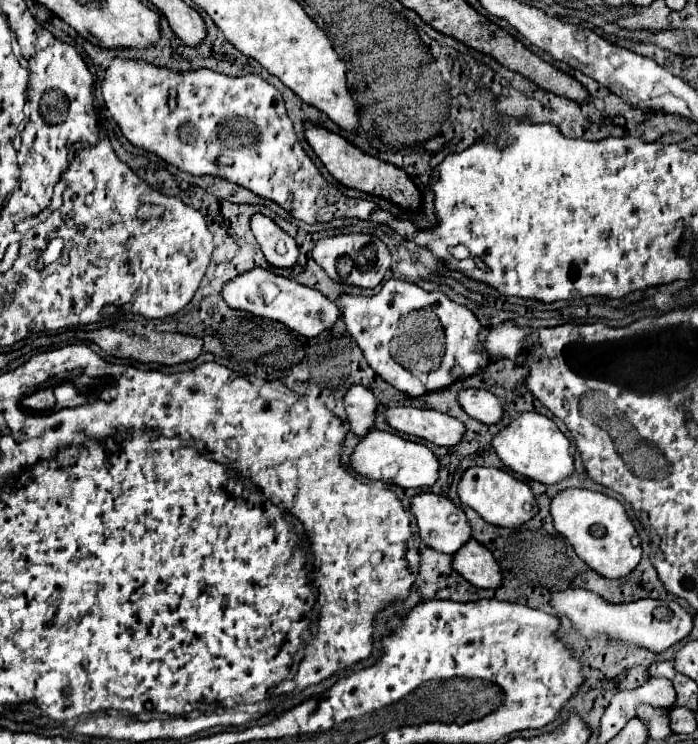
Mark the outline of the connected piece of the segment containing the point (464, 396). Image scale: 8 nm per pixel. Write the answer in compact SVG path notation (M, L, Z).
M462 389L458 391L458 405L476 421L492 425L498 423L502 417L500 401L484 389Z

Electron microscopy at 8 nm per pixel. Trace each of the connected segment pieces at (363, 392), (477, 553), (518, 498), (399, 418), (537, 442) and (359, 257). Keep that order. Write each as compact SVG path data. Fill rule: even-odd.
M352 385L346 395L342 397L342 403L346 407L346 417L350 423L350 431L358 437L366 435L374 427L374 411L376 411L376 399L370 389L362 385Z
M468 541L458 553L452 555L452 569L462 575L474 587L496 589L502 583L500 567L496 565L492 553L478 541Z
M468 467L458 481L458 497L462 505L474 509L484 521L500 527L520 527L538 511L532 489L496 467Z
M400 405L388 407L384 417L392 429L426 439L442 447L456 445L464 435L464 425L458 419L432 409L416 409Z
M528 411L514 417L504 429L500 429L492 437L492 449L496 451L500 461L514 473L544 485L558 483L574 471L574 459L570 453L568 437L554 425L554 421L540 413Z
M364 233L332 235L332 237L318 239L312 257L328 273L330 279L338 283L358 285L358 287L376 287L384 279L384 273L392 263L392 255L386 243L374 235L364 235Z

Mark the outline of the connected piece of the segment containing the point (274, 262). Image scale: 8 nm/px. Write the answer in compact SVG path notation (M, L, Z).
M254 213L250 217L250 229L272 267L292 267L298 257L296 241L282 231L270 217Z

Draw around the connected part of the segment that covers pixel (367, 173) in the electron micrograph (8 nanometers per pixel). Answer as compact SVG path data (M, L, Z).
M304 123L304 135L306 141L310 143L310 147L314 149L314 153L318 155L318 159L326 165L328 173L344 187L352 187L364 193L372 193L372 195L380 195L384 199L394 201L396 205L404 207L404 209L418 209L420 207L420 191L416 189L416 185L410 181L410 177L396 165L384 163L378 157L372 157L364 151L360 151L356 145L352 145L350 141L346 141L344 137L318 127L314 123Z

